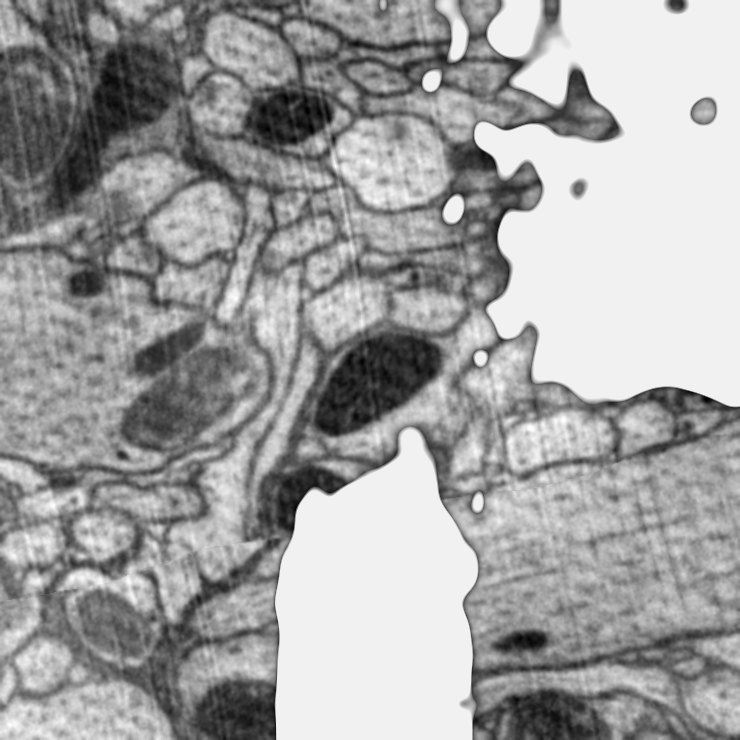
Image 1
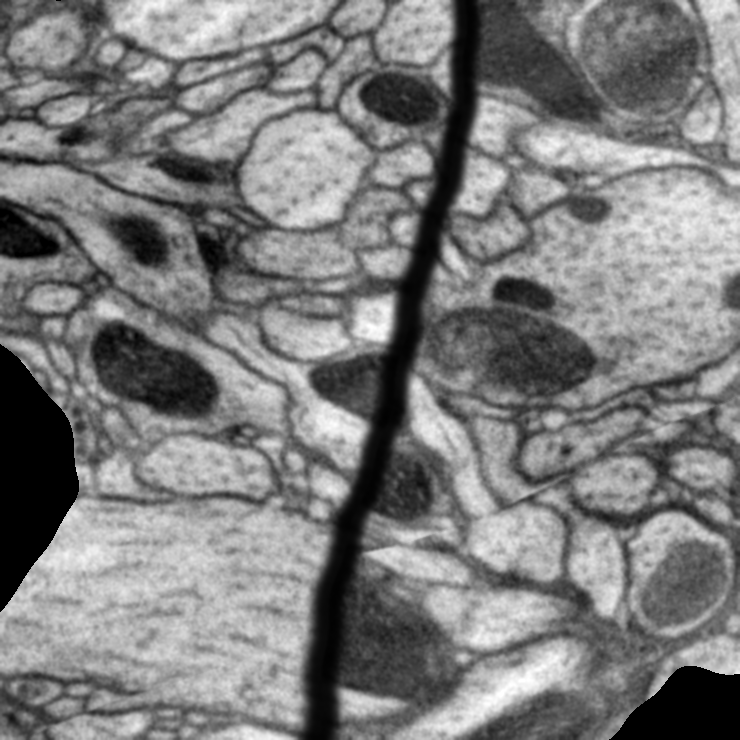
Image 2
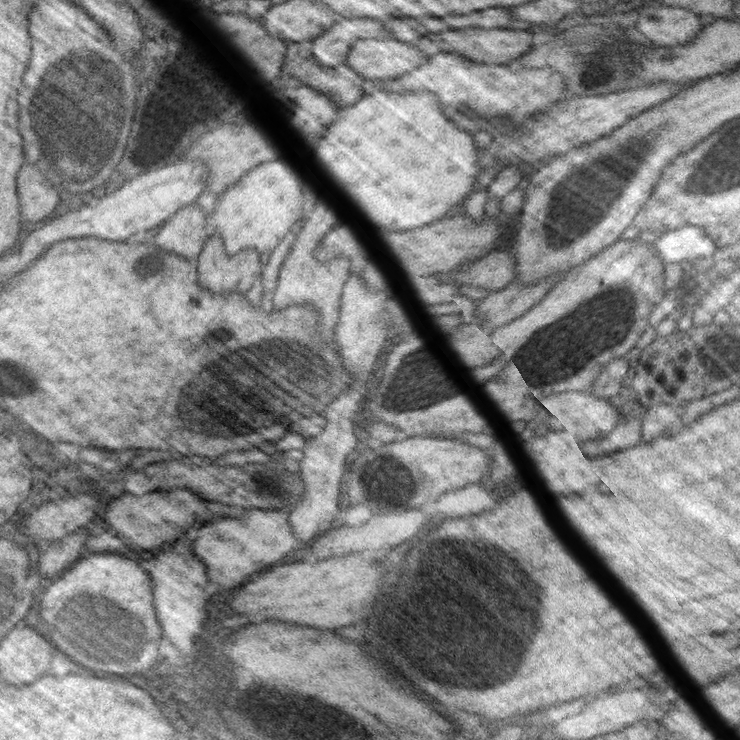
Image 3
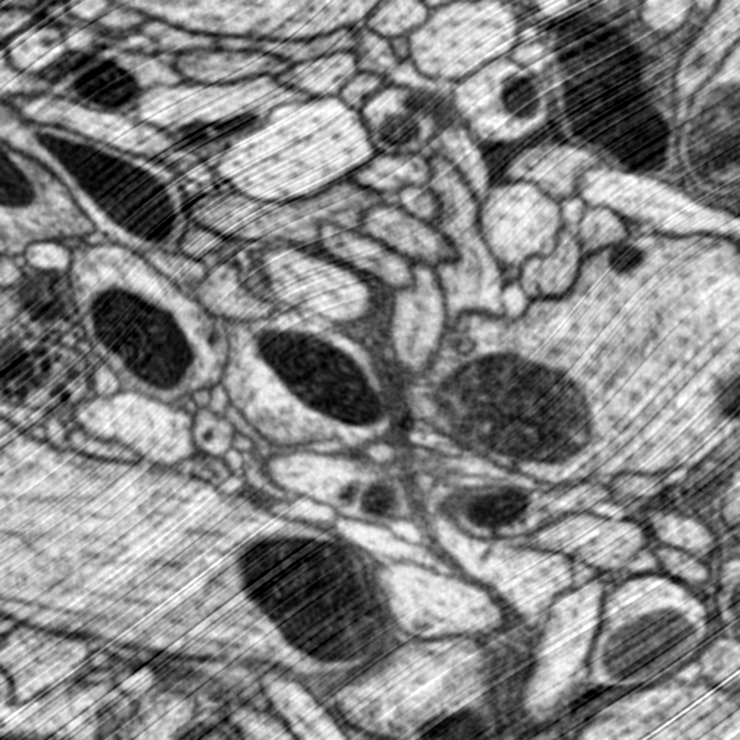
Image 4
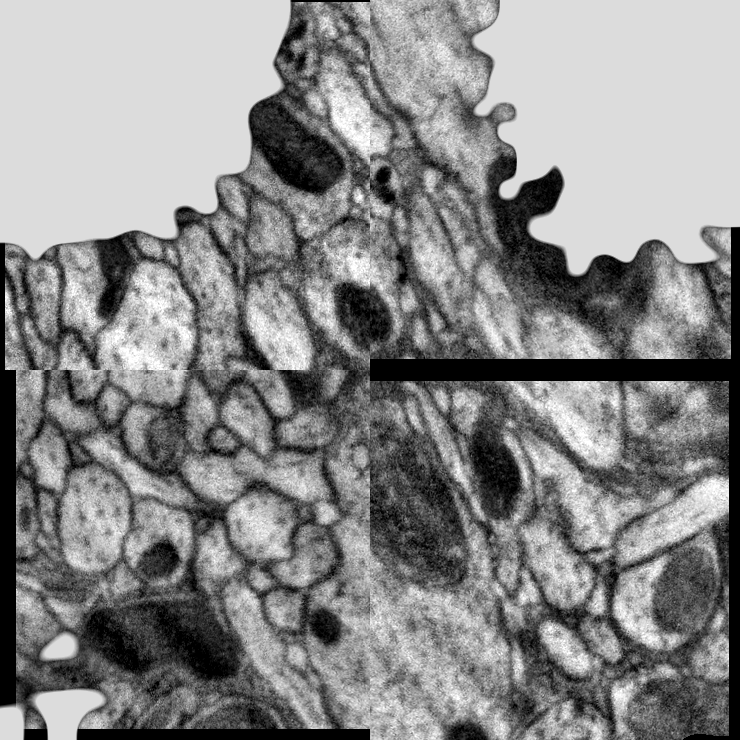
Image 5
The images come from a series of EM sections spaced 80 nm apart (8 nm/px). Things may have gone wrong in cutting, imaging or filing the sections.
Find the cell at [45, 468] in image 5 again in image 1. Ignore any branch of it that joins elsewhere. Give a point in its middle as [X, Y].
[308, 40]

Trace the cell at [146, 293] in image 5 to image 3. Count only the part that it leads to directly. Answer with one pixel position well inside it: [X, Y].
[396, 160]

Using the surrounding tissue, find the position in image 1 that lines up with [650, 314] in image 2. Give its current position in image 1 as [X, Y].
[61, 401]

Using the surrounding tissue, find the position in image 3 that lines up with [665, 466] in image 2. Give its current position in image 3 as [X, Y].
[86, 515]

